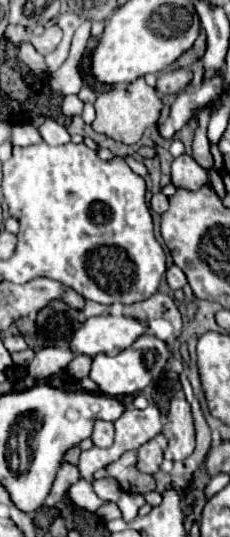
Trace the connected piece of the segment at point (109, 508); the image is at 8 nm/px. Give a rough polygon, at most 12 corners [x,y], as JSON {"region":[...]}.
{"region":[[106,502],[96,512],[102,520],[120,518],[120,508]]}

